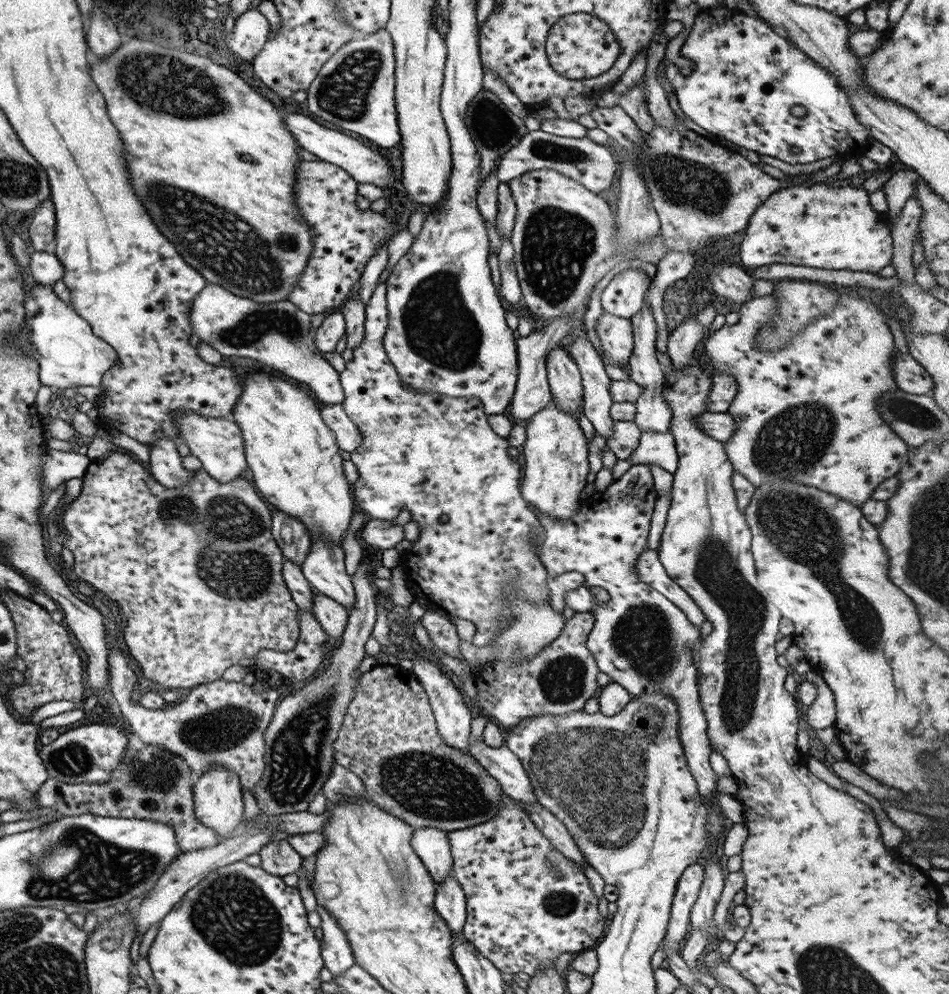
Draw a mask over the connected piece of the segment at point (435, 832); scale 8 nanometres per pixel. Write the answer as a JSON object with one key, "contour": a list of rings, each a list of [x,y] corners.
{"contour":[[[433,827],[413,829],[410,845],[435,883],[443,881],[443,877],[449,875],[452,857],[449,839],[444,830]]]}

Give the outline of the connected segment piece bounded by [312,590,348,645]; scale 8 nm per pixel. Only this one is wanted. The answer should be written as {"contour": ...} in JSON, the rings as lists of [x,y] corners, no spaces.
{"contour":[[[313,590],[314,594],[312,616],[329,636],[330,643],[335,645],[340,643],[343,629],[348,622],[348,612],[345,611],[337,602],[330,600],[327,596],[321,595]]]}

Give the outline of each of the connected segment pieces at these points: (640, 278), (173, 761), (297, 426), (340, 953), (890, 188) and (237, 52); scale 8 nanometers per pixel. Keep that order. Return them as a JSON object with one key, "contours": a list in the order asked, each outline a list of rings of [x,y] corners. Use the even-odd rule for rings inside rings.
{"contours":[[[[639,268],[618,272],[600,294],[602,310],[619,318],[629,318],[637,314],[648,291],[650,279]]],[[[144,744],[139,750],[123,750],[119,766],[111,770],[107,782],[83,782],[65,784],[47,778],[41,786],[35,801],[40,807],[49,807],[59,815],[96,814],[102,817],[132,818],[159,821],[174,829],[179,852],[202,849],[217,845],[219,838],[213,830],[201,825],[193,812],[193,784],[189,783],[193,770],[183,758],[159,748],[155,744]]],[[[255,371],[255,374],[243,372],[243,392],[239,394],[233,410],[231,420],[239,427],[243,439],[243,454],[246,465],[253,477],[254,488],[274,510],[281,510],[291,518],[297,518],[309,538],[321,536],[325,542],[333,542],[341,546],[343,534],[349,526],[349,519],[356,510],[350,482],[343,475],[339,455],[339,447],[329,427],[325,425],[320,415],[320,405],[313,401],[310,395],[287,384],[279,378],[274,378],[267,371]]],[[[319,905],[314,911],[321,920],[319,928],[322,936],[319,940],[319,954],[323,967],[329,970],[332,977],[335,977],[353,965],[353,955],[345,933],[339,928],[337,921],[329,915],[329,911]]],[[[898,171],[881,185],[880,190],[885,194],[887,203],[886,215],[893,217],[897,215],[905,201],[912,196],[915,190],[915,182],[919,180],[914,171]]],[[[247,9],[234,19],[231,33],[225,33],[225,45],[241,61],[253,61],[271,31],[271,24],[257,9]]]]}

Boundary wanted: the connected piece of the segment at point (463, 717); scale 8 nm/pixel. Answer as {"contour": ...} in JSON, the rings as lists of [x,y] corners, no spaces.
{"contour":[[[413,658],[411,661],[411,673],[415,675],[419,684],[423,687],[425,694],[427,695],[428,703],[430,704],[432,714],[434,717],[435,727],[437,734],[443,738],[445,746],[451,746],[463,754],[468,754],[469,747],[469,734],[471,712],[467,709],[461,694],[451,680],[443,674],[436,665],[423,660],[423,658]]]}

